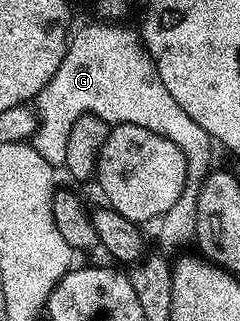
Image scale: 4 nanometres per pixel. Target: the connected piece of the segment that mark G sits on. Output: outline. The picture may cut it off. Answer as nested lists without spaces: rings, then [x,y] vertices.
[[[116,22],[95,23],[88,24],[85,28],[78,29],[77,32],[75,29],[71,33],[68,49],[62,58],[62,66],[58,66],[54,78],[50,78],[50,82],[36,97],[34,101],[36,131],[32,133],[30,143],[33,148],[38,150],[38,154],[42,154],[42,158],[46,158],[46,162],[63,166],[66,162],[66,142],[70,135],[70,128],[74,126],[74,122],[79,116],[84,115],[102,118],[110,126],[117,124],[142,126],[146,130],[154,130],[154,134],[174,142],[174,146],[178,146],[178,150],[182,150],[182,154],[186,158],[186,180],[183,182],[182,192],[174,205],[170,206],[170,209],[163,212],[156,220],[144,220],[144,223],[141,224],[141,231],[151,243],[154,241],[164,248],[176,248],[187,241],[189,243],[196,233],[198,190],[213,167],[214,141],[212,135],[206,130],[202,130],[202,126],[198,126],[198,122],[194,122],[194,118],[190,118],[190,114],[186,114],[186,110],[182,110],[182,106],[178,106],[178,102],[174,102],[174,98],[170,98],[170,90],[166,90],[166,86],[162,86],[162,78],[158,78],[158,70],[154,66],[147,48],[144,47],[139,31],[131,32],[128,28],[120,28],[124,26]]]

